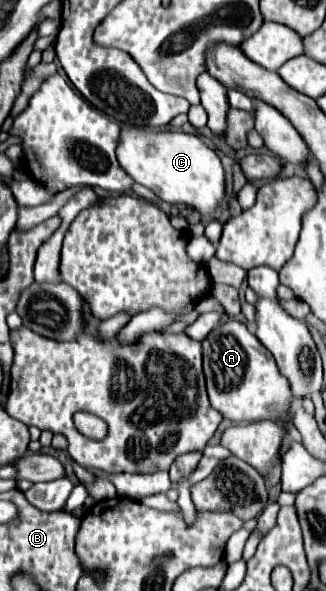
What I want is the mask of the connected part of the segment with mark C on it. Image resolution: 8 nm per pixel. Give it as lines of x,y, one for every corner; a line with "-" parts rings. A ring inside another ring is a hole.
126,126
121,129
117,161
139,185
151,189
161,201
171,205
191,205
203,215
213,211
225,195
225,173
221,159
197,135
183,131
145,131

